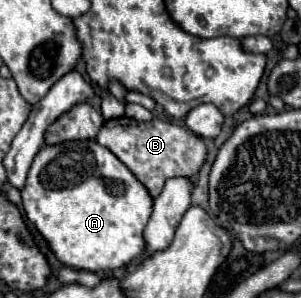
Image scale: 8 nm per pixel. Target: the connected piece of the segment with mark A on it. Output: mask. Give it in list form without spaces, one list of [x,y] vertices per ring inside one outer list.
[[[69,141],[41,149],[21,195],[27,219],[69,267],[109,273],[145,253],[143,231],[153,209],[151,193],[97,141]]]

